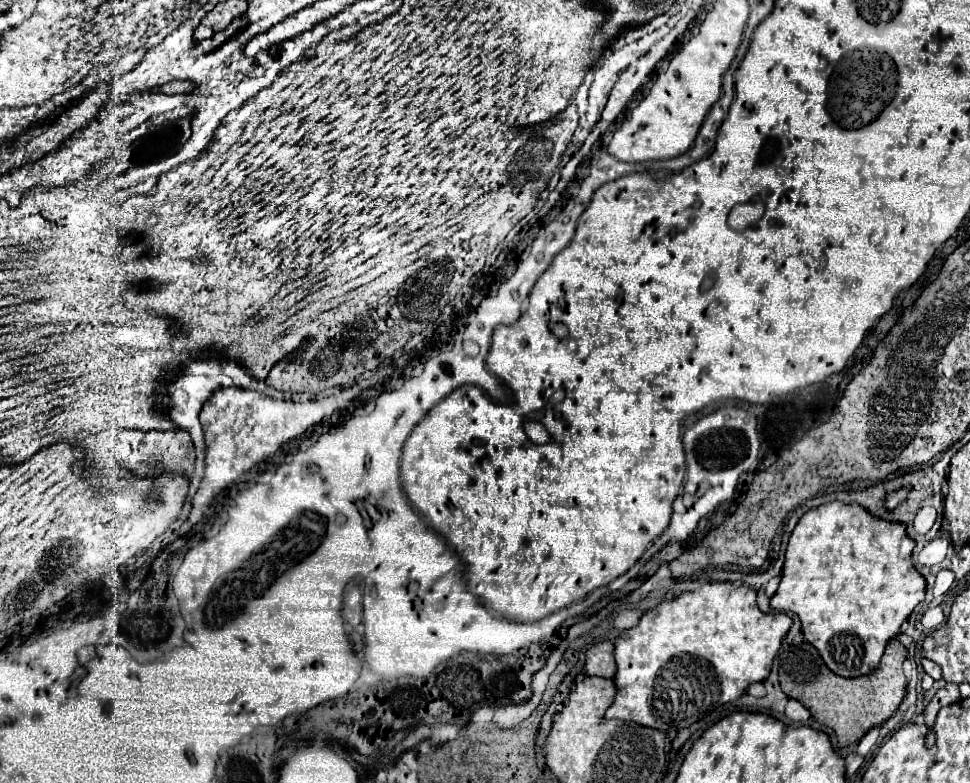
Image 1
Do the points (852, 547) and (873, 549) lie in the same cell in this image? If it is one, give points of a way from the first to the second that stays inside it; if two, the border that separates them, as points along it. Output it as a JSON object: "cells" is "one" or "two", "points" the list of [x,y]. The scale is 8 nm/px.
{"cells":"one","points":[[862,547]]}

